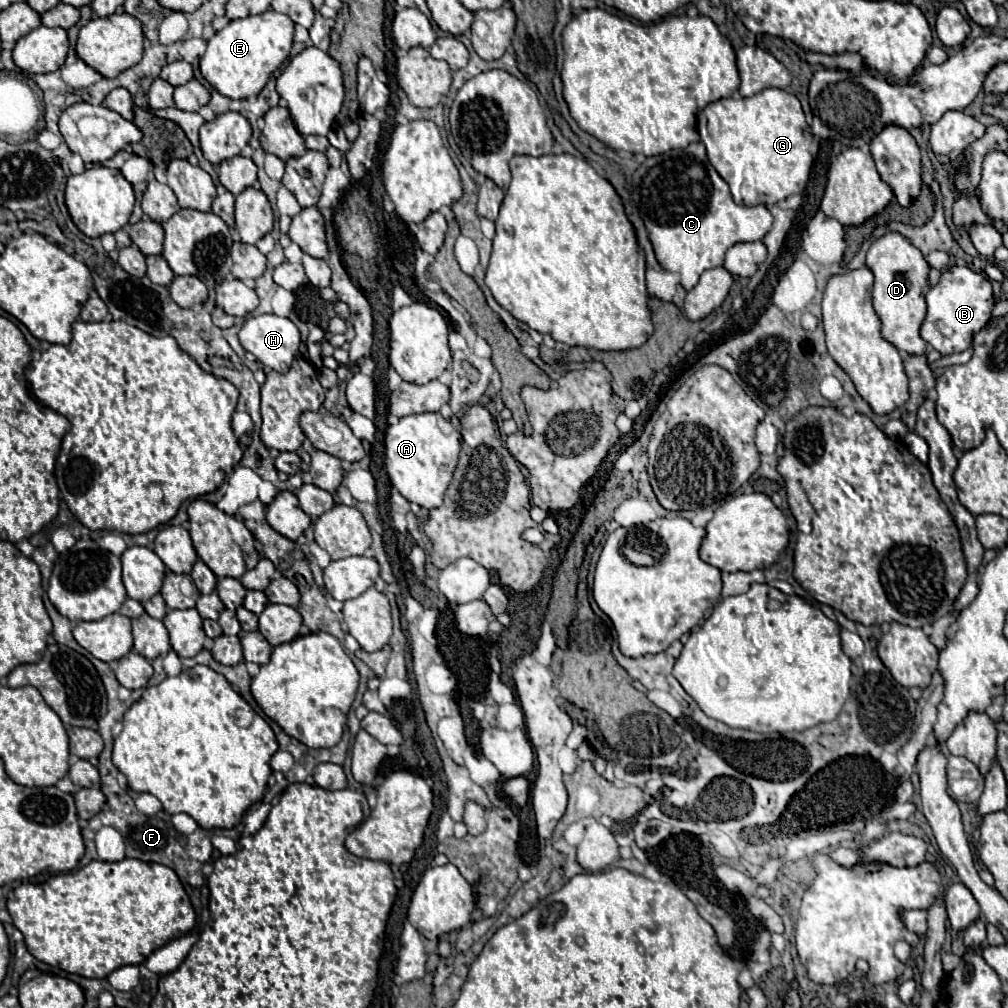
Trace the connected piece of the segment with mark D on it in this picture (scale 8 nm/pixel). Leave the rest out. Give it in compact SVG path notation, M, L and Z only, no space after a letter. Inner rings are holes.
M885 233L867 251L867 267L875 275L873 307L881 317L883 337L903 353L925 353L927 343L921 339L919 327L927 313L925 293L929 291L929 263L923 253L901 233Z

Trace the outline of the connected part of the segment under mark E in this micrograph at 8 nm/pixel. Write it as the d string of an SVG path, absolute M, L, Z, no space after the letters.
M269 9L261 15L235 19L225 29L217 31L207 43L207 51L199 61L199 69L205 81L221 95L229 99L253 97L265 87L269 75L289 57L291 43L293 21L287 15Z

